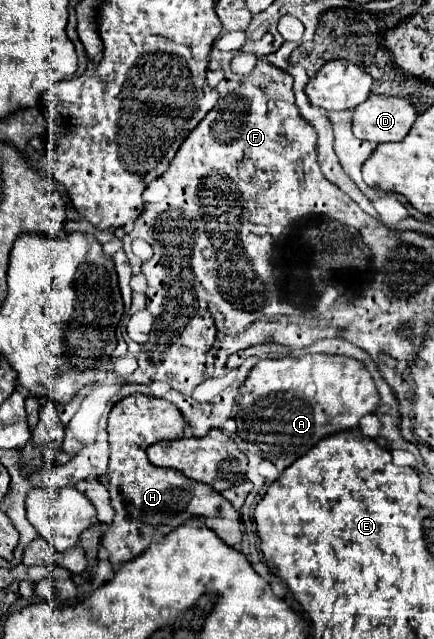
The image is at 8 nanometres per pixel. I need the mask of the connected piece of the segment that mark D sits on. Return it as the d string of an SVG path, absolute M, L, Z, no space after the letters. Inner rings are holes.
M369 96L355 108L353 134L371 144L399 142L407 136L417 110L405 98L395 96Z

